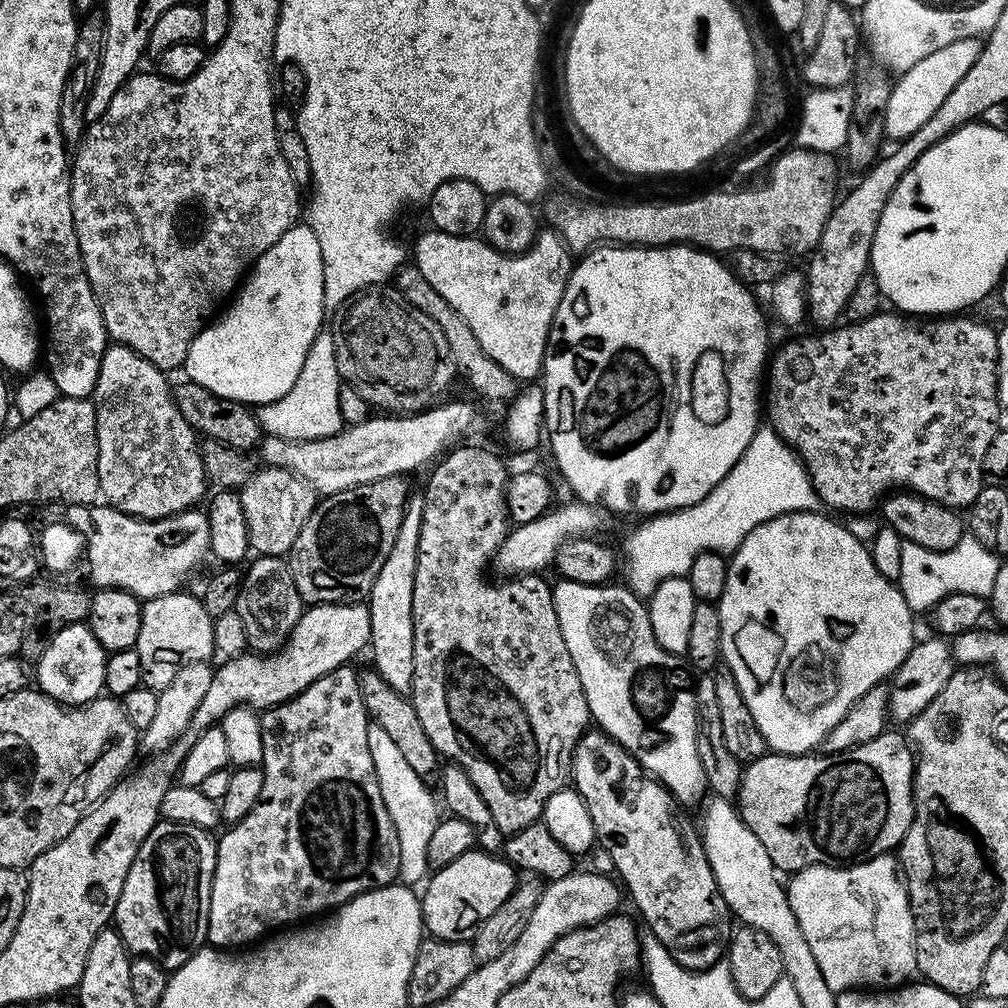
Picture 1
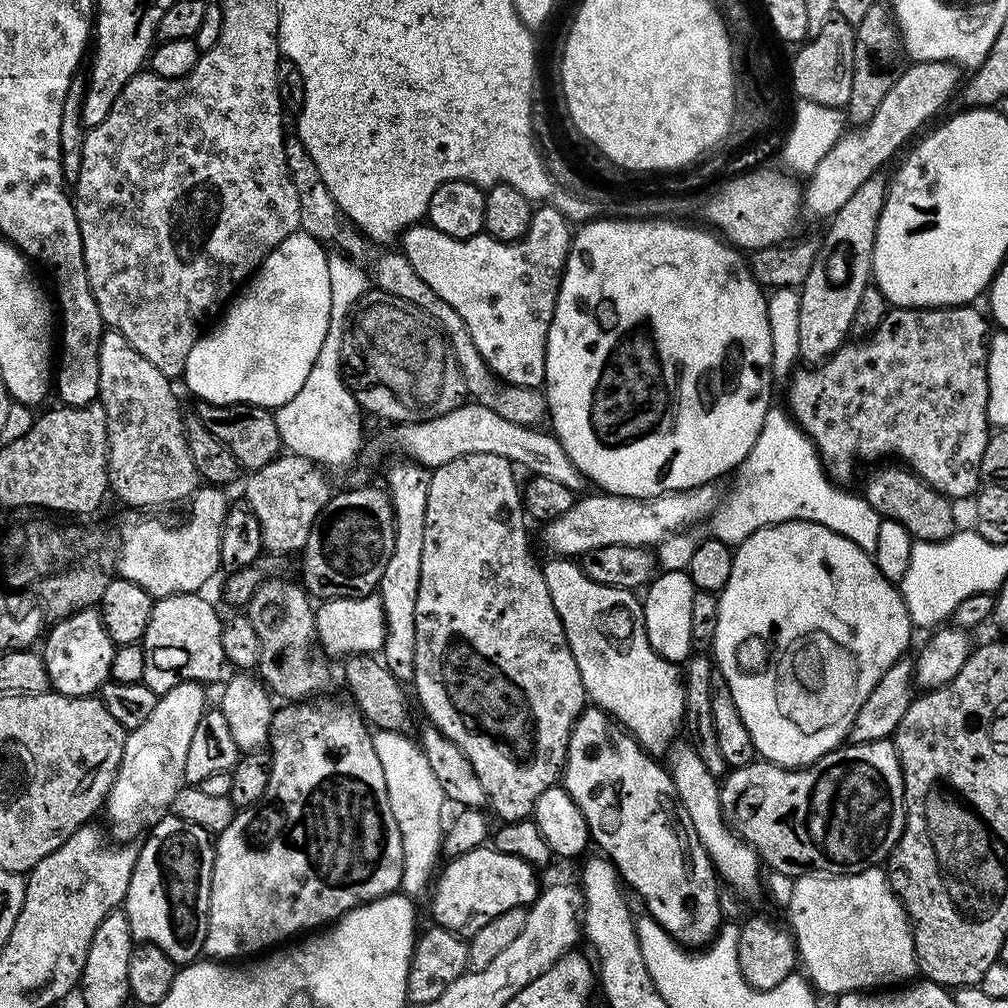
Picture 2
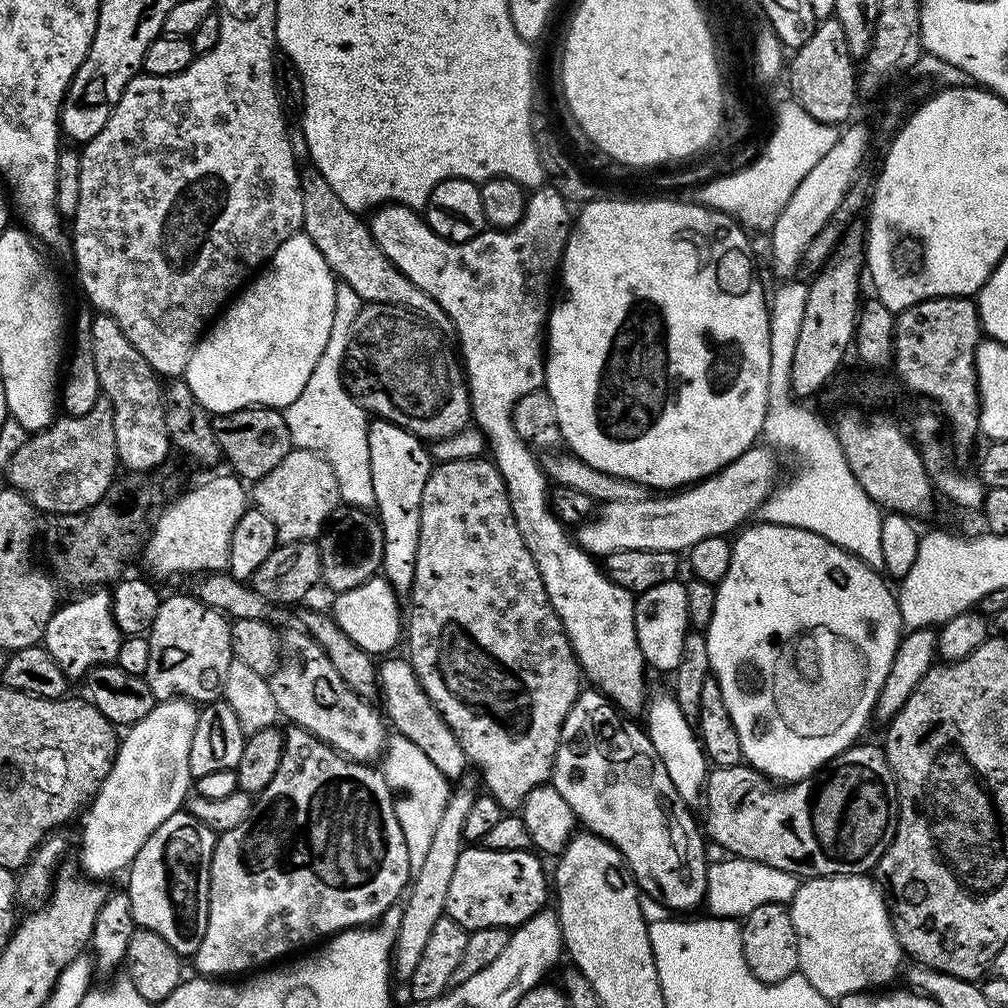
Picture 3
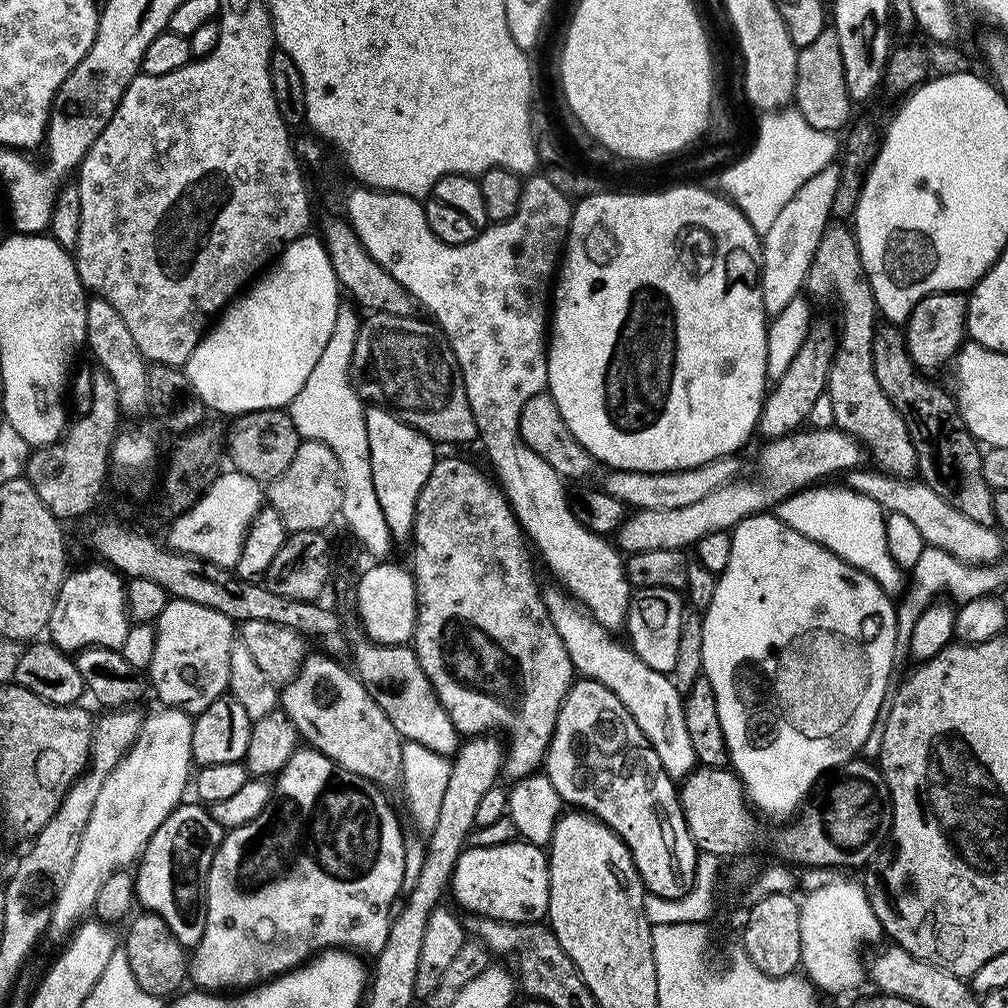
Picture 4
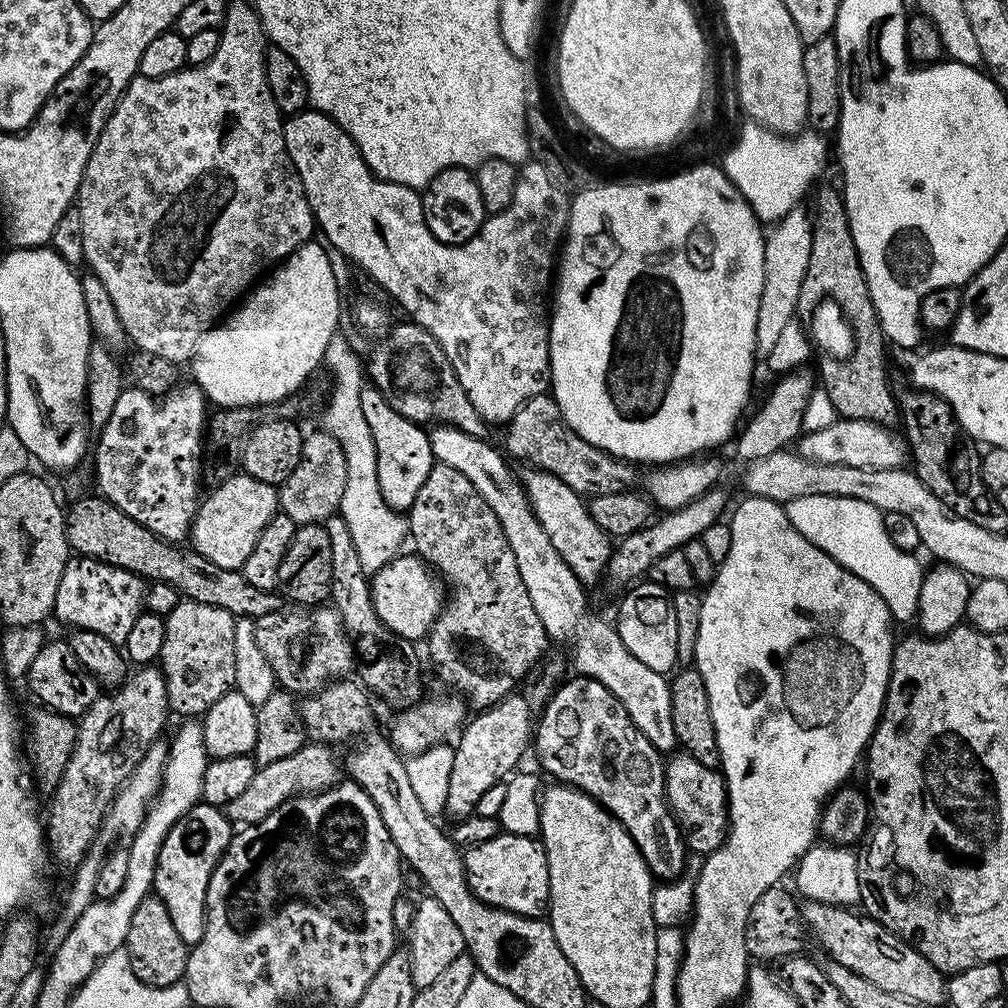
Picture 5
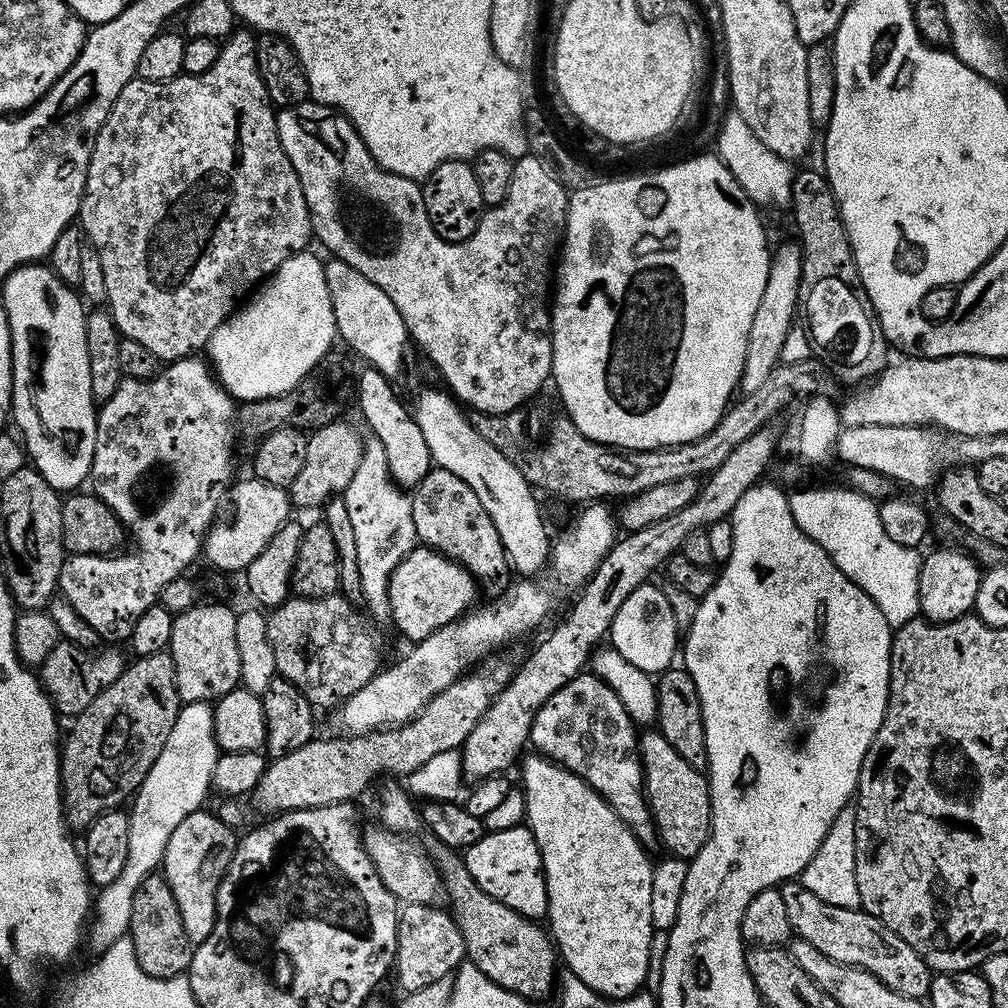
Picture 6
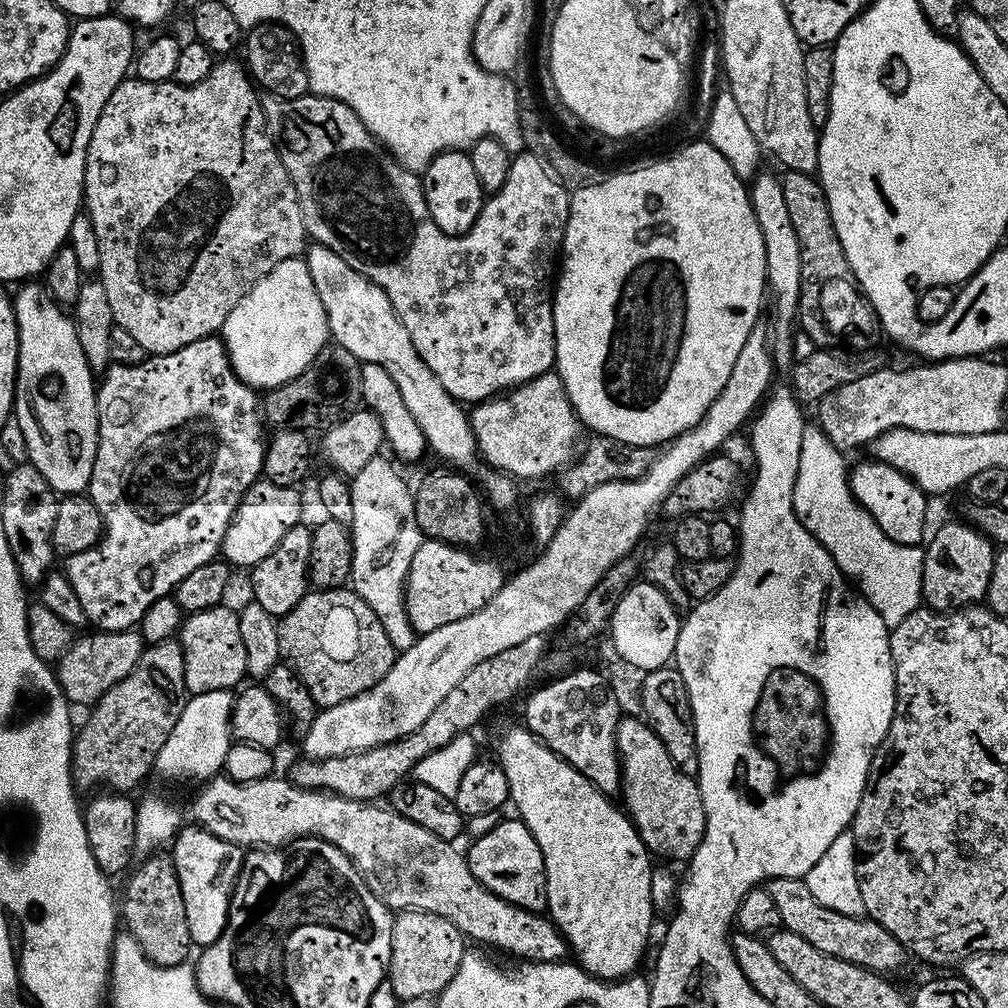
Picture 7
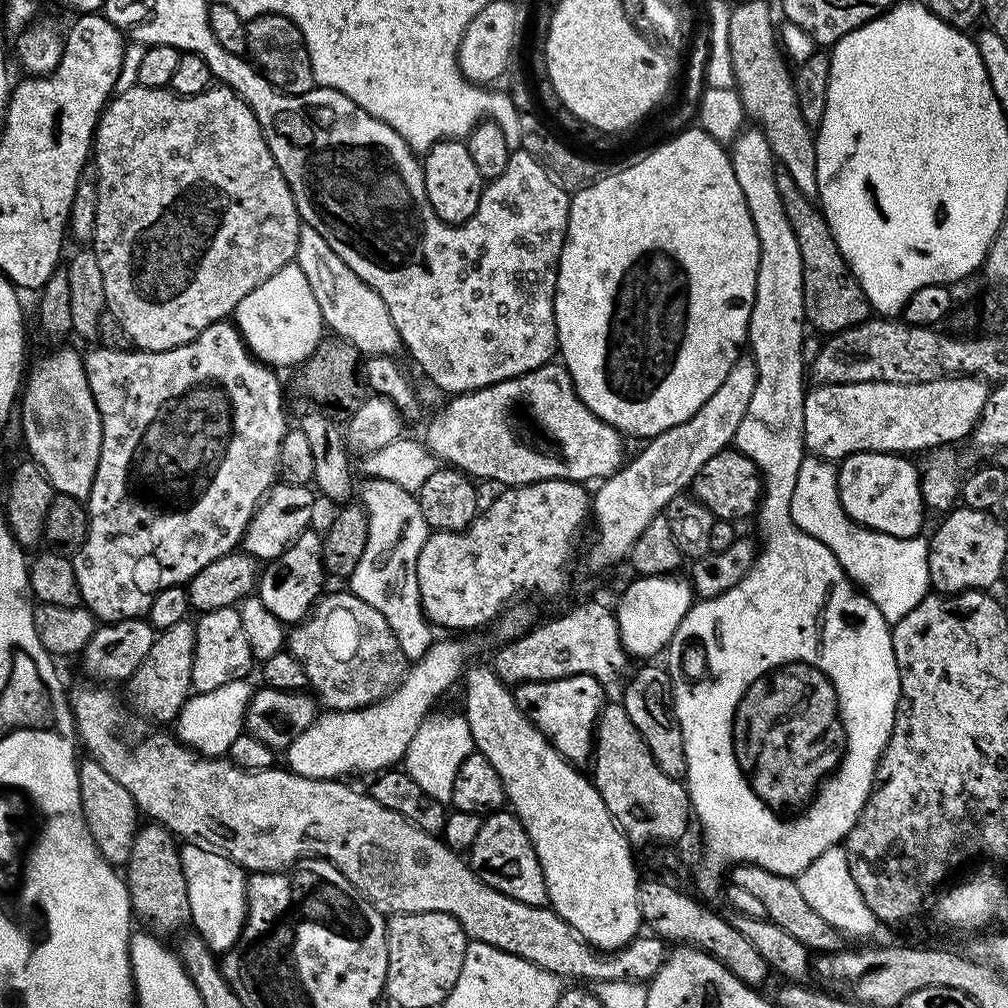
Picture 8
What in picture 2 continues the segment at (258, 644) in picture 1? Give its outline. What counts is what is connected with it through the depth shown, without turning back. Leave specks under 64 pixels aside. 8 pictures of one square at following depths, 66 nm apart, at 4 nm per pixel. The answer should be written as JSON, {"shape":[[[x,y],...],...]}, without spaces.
{"shape":[[[276,579],[263,580],[252,591],[246,605],[246,615],[250,626],[254,626],[254,634],[258,634],[259,679],[277,697],[285,696],[285,701],[299,702],[315,697],[327,686],[328,668],[323,664],[325,661],[314,651],[316,614],[308,592],[297,581],[295,584],[292,580]]]}

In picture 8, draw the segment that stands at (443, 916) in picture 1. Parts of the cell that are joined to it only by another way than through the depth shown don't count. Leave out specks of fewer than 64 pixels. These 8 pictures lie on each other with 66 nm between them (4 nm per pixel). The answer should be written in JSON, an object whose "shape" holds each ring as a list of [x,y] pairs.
{"shape":[[[511,811],[494,812],[485,819],[482,830],[478,830],[472,843],[470,863],[478,878],[482,878],[482,882],[486,882],[494,890],[530,906],[542,908],[548,904],[548,891],[538,854],[520,824],[520,819]]]}

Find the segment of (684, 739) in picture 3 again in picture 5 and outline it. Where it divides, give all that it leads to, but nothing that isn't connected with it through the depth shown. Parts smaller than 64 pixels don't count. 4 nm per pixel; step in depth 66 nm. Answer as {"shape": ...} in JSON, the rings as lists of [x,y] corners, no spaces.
{"shape":[[[436,426],[431,429],[430,435],[433,457],[439,463],[454,466],[454,470],[460,474],[466,474],[474,490],[486,498],[490,510],[494,510],[498,522],[502,522],[506,542],[510,542],[510,550],[514,550],[514,558],[518,561],[518,574],[522,574],[522,582],[526,582],[530,602],[534,602],[534,610],[538,610],[538,618],[542,618],[542,626],[549,641],[572,640],[575,671],[581,676],[602,682],[602,686],[606,686],[606,690],[610,690],[610,694],[622,702],[634,726],[638,726],[640,733],[656,747],[656,751],[661,754],[671,753],[677,743],[674,718],[670,718],[672,686],[669,677],[638,662],[638,658],[626,650],[626,642],[622,642],[615,627],[609,621],[607,624],[599,620],[588,609],[585,585],[572,573],[570,566],[566,566],[558,550],[554,550],[550,538],[546,538],[546,530],[542,530],[532,504],[526,498],[521,477],[512,473],[513,465],[506,459],[505,453],[499,447],[491,448],[487,439],[471,436],[457,428]]]}

